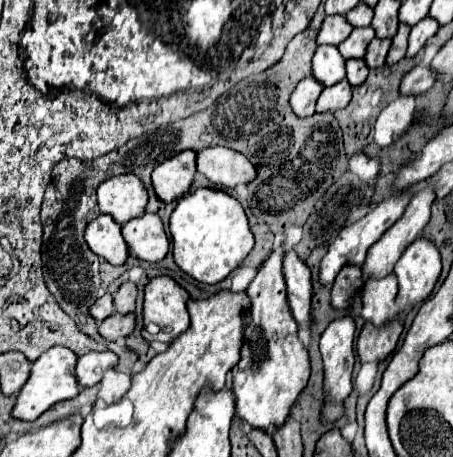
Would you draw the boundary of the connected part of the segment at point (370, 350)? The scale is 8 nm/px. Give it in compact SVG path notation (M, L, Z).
M403 318L395 320L385 328L373 328L373 324L365 324L357 338L357 356L361 362L383 362L399 342L403 332Z

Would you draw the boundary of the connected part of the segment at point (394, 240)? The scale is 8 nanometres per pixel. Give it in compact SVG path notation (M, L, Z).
M425 188L421 190L421 194L413 196L413 200L409 202L407 210L403 212L403 216L397 220L397 224L393 224L375 244L373 248L369 248L367 252L367 258L361 266L361 272L363 272L363 282L369 280L369 278L383 278L385 274L391 274L397 260L401 258L401 252L405 252L405 248L421 234L421 230L425 228L425 224L429 222L429 216L431 216L431 202L435 200L435 194L431 188Z

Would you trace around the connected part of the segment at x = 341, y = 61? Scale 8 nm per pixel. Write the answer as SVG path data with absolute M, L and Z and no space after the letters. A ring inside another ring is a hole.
M323 44L313 56L313 76L323 86L333 86L345 78L345 58L337 46Z

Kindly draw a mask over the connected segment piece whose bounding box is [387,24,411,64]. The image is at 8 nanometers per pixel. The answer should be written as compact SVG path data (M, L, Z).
M401 24L399 26L399 32L393 36L393 44L391 44L391 50L387 54L387 64L395 64L397 60L401 60L405 56L409 32L411 32L411 28L407 24Z

